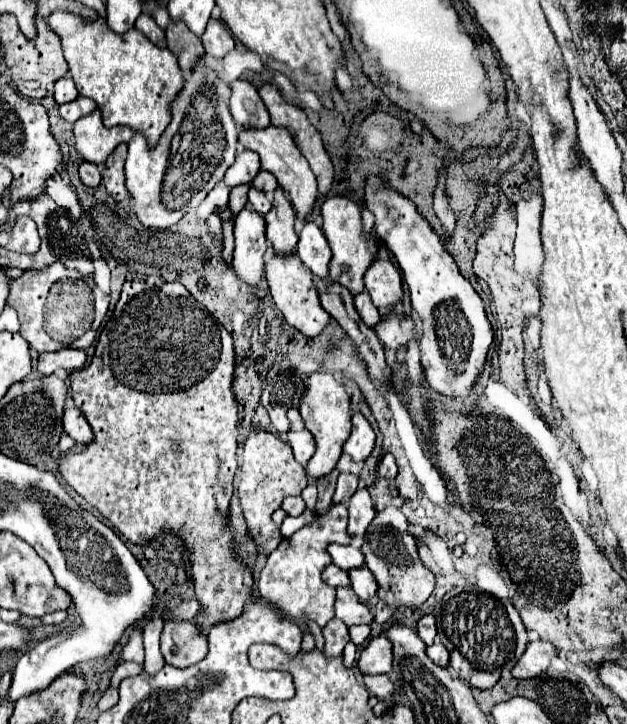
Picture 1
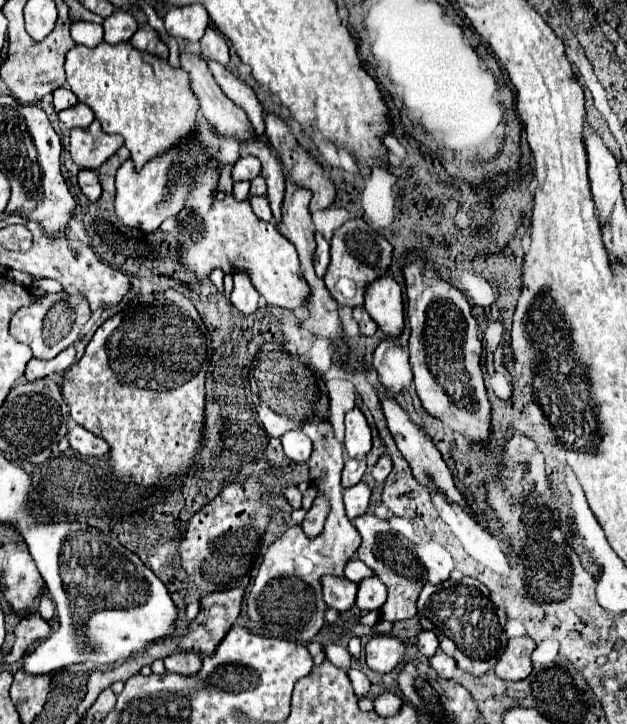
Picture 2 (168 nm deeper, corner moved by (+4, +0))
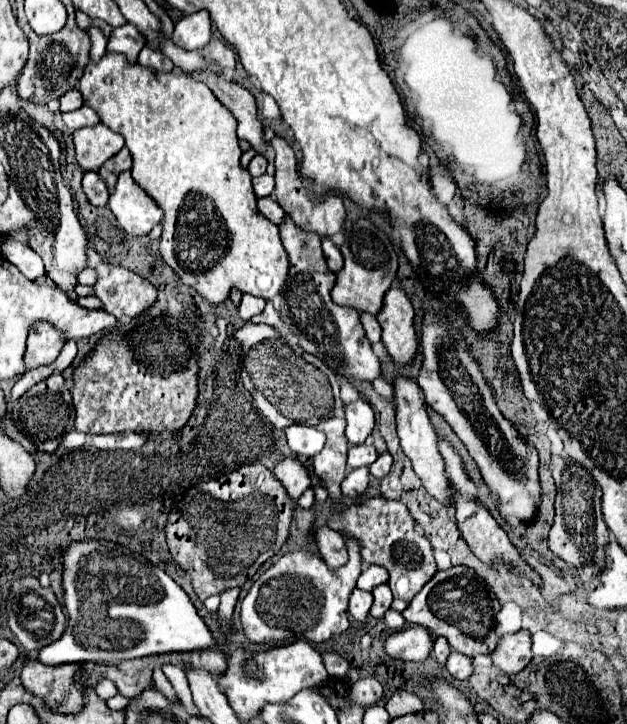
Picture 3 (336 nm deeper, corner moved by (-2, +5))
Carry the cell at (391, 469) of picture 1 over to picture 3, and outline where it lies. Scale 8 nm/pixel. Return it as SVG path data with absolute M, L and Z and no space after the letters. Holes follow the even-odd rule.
M383 452L375 462L373 462L373 466L371 466L371 476L373 478L377 478L377 480L381 480L383 476L387 476L389 474L389 470L391 470L391 454L389 452Z

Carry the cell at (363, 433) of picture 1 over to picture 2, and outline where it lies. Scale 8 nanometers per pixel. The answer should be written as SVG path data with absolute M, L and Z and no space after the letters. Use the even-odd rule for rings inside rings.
M359 407L345 415L345 449L353 459L363 459L371 451L371 429Z

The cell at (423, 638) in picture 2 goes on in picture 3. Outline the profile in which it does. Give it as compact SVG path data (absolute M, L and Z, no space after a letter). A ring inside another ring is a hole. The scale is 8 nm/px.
M437 638L437 640L435 640L435 646L433 646L433 652L435 652L435 656L437 656L437 662L439 662L441 666L445 666L445 662L447 662L447 658L449 658L449 654L451 654L447 640L445 640L445 638Z

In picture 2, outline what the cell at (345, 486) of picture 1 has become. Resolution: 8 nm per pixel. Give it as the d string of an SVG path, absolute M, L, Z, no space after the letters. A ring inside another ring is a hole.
M349 459L343 469L343 479L341 479L343 489L357 485L363 479L363 473L365 473L365 459Z

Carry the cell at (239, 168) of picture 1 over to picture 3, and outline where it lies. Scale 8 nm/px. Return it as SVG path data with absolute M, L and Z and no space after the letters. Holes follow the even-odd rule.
M257 154L257 156L249 162L247 170L249 170L251 176L261 176L261 174L265 174L265 170L267 170L267 160L265 160L265 156L263 156L263 154Z

